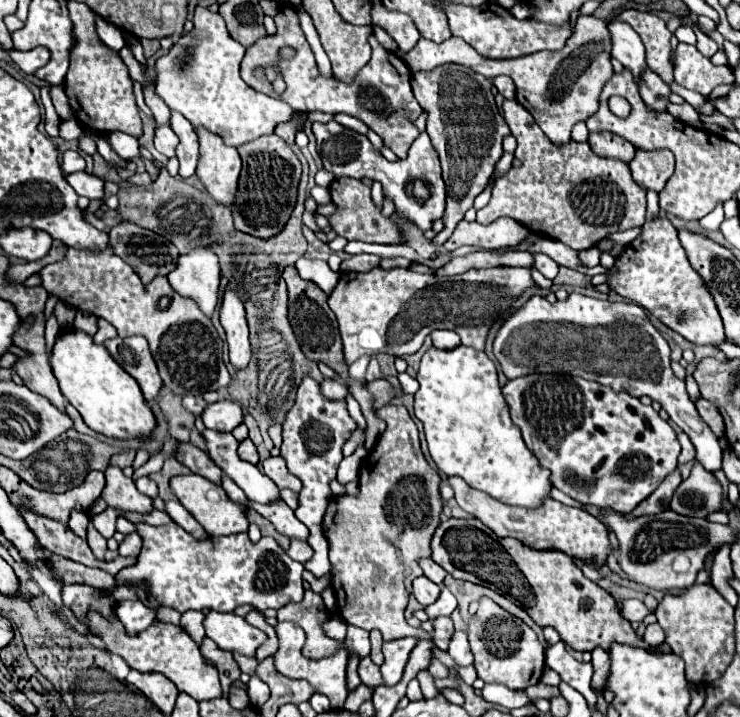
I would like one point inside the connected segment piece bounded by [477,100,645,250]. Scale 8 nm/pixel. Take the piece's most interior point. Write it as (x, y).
(566, 191)

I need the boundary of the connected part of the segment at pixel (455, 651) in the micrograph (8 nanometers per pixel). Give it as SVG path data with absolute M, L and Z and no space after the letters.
M455 632L451 642L449 642L449 650L451 658L455 660L457 666L471 666L473 664L473 654L469 648L469 640L465 632Z

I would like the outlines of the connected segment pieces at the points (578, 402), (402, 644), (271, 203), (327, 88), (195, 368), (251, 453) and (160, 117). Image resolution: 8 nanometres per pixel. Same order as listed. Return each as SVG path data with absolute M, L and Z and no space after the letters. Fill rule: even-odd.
M529 374L509 380L503 386L503 396L509 404L511 420L523 432L527 448L549 468L551 482L567 496L593 506L609 506L615 512L631 512L645 500L663 480L677 468L681 446L669 422L651 408L641 404L629 392L615 394L597 382L589 382L569 374Z
M399 638L399 640L383 643L384 662L380 666L380 672L385 685L394 686L401 680L407 658L415 644L417 644L417 638Z
M275 134L261 136L253 142L239 146L243 170L239 178L239 196L233 204L235 228L253 236L269 238L277 234L293 212L297 200L297 184L301 178L301 162L293 150Z
M283 6L279 10L279 14L275 16L275 26L277 32L271 36L263 36L261 40L255 42L255 46L251 46L241 62L241 78L255 90L273 96L271 86L267 86L265 82L257 80L253 76L253 68L255 66L265 66L267 64L267 78L275 80L275 76L281 76L287 84L287 90L277 96L279 100L287 102L293 110L299 112L329 112L329 114L349 114L355 116L359 120L363 120L369 130L373 130L375 134L381 136L383 144L387 148L391 148L399 158L407 158L407 150L413 144L413 140L419 136L419 128L415 126L415 120L419 116L419 102L413 98L411 92L411 70L403 64L403 60L385 50L375 36L371 36L371 46L373 46L373 56L369 60L369 64L359 72L359 76L351 82L351 84L339 84L337 80L325 80L315 64L313 52L299 28L299 18L295 14L293 8ZM281 46L293 46L297 50L295 58L289 62L281 62L277 60L277 50ZM265 56L273 56L271 62L265 62Z
M69 248L63 260L47 264L37 274L49 296L55 296L57 300L63 300L83 312L105 318L117 328L121 338L143 336L149 342L163 386L173 394L203 394L229 384L231 378L221 358L223 342L211 320L203 316L191 300L183 300L169 286L165 276L157 276L149 286L143 286L135 270L115 256L111 248L103 252L103 256L91 256L91 252Z
M245 438L243 442L239 442L239 448L237 448L237 454L241 460L247 460L251 464L257 464L259 462L259 456L257 456L257 450L253 446L253 442L249 438Z
M145 88L143 94L145 94L145 104L147 104L147 106L151 108L151 112L153 112L155 124L157 124L157 126L169 124L169 122L171 122L171 110L167 108L167 104L163 104L163 100L155 98L153 88Z

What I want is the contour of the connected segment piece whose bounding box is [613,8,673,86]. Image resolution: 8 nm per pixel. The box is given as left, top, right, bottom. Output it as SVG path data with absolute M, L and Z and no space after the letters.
M621 10L613 20L627 22L645 42L649 68L657 72L669 86L673 84L673 70L671 70L671 32L667 30L665 22L655 14L639 14L635 10Z

